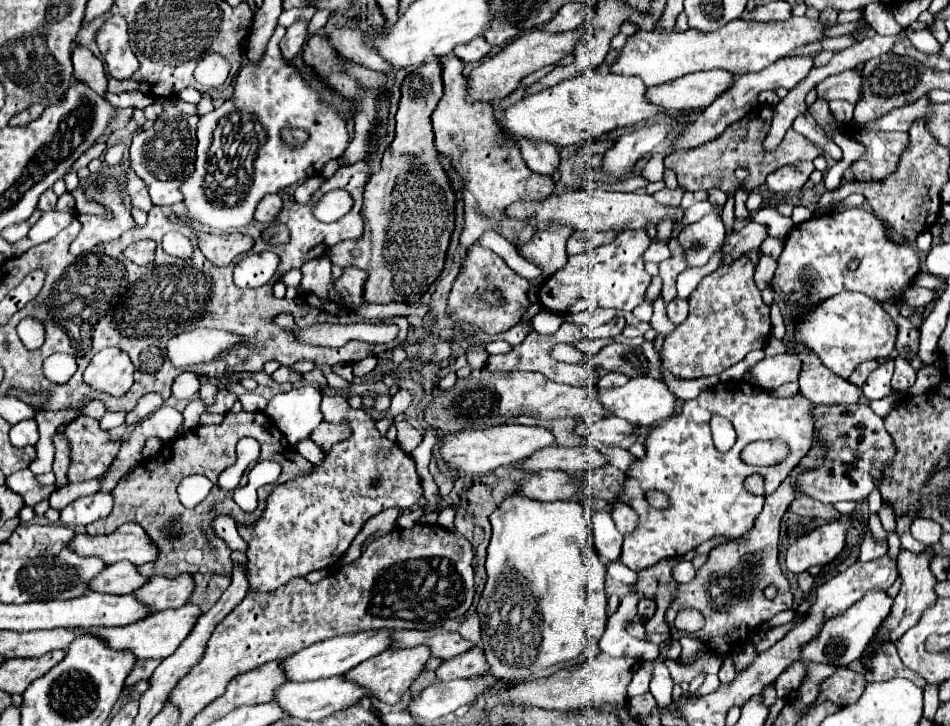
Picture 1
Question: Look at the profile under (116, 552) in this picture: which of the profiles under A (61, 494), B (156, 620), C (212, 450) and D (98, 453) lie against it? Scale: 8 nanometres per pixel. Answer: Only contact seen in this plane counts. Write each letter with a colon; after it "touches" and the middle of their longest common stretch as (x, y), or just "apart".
A: apart
B: apart
C: touches (139, 526)
D: apart

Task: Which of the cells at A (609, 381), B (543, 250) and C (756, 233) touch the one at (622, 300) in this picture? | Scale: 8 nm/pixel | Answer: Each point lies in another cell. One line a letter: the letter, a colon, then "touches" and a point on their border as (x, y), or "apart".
A: apart
B: touches (558, 270)
C: apart

